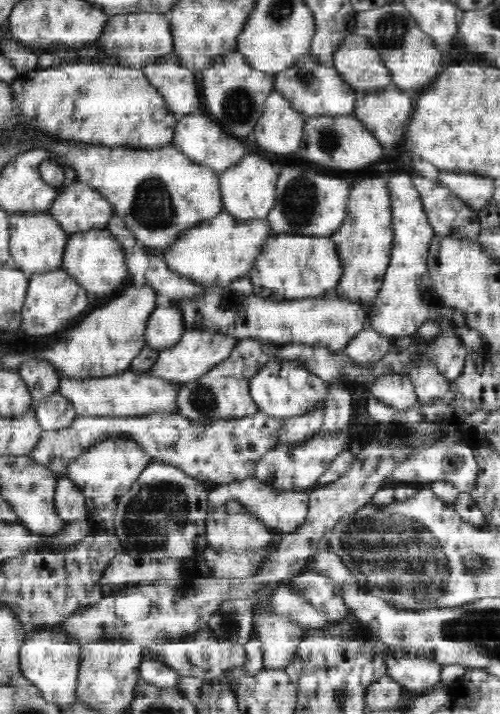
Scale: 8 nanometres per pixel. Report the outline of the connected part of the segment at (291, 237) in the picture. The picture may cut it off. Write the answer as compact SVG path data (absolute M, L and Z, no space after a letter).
M273 233L264 244L257 263L247 277L252 281L252 294L263 299L296 300L330 295L341 280L342 265L337 245L330 235Z

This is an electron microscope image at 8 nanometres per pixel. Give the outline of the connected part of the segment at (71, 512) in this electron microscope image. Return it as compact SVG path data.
M60 476L54 494L57 515L68 523L87 516L86 499L80 489L66 476Z

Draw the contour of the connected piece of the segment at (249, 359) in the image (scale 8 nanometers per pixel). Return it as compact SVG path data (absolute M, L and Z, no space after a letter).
M255 338L242 339L232 349L230 356L226 360L218 363L216 367L199 376L196 380L180 384L180 391L177 394L177 414L196 422L208 422L211 419L240 419L256 414L259 411L249 391L249 380L258 372L261 366L264 366L268 360L273 358L273 350L276 348L277 345L271 342L261 342L261 340L256 340Z

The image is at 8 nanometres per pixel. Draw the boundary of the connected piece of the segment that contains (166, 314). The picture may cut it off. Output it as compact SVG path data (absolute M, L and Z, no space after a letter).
M161 300L150 314L145 330L145 343L154 350L174 346L185 332L180 309L173 301Z

